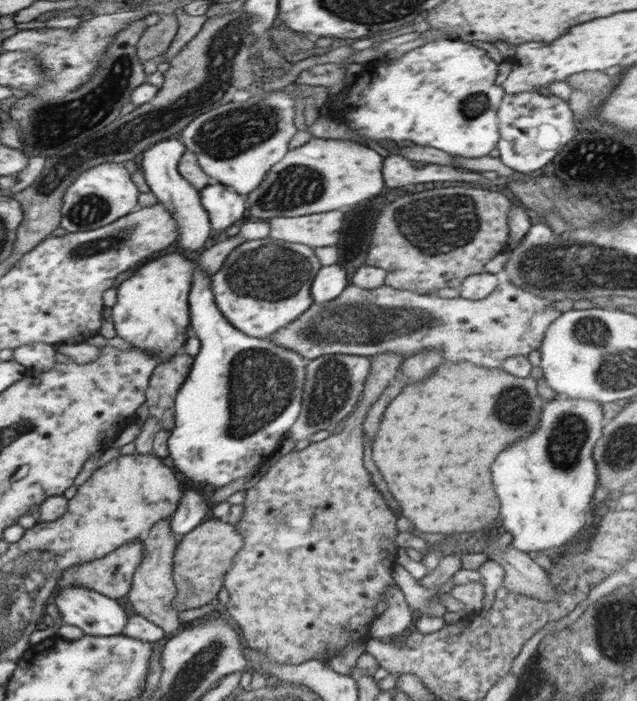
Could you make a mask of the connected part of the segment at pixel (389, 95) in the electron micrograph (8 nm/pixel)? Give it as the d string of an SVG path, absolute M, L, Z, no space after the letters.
M435 40L392 64L360 72L346 93L328 98L331 118L348 118L350 129L363 136L361 145L365 140L410 140L454 156L488 156L500 139L497 110L505 96L503 86L494 82L496 74L498 64L486 56L486 50L460 40Z

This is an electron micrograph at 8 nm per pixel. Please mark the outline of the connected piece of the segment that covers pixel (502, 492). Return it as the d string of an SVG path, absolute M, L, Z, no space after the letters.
M558 395L554 400L550 400L544 410L542 410L542 418L540 418L540 428L536 428L530 436L514 442L510 448L502 450L502 454L496 458L496 462L492 464L492 482L494 482L494 490L496 490L496 496L500 498L502 502L502 510L500 510L500 516L502 516L502 531L508 531L513 536L511 544L514 548L530 553L533 550L548 550L548 548L555 548L557 550L567 550L570 548L570 543L576 534L584 528L586 524L586 512L590 511L590 500L594 496L594 492L599 487L598 483L598 470L595 460L592 460L592 448L594 444L600 440L603 435L603 427L606 425L604 414L602 412L601 403L596 399L570 399Z

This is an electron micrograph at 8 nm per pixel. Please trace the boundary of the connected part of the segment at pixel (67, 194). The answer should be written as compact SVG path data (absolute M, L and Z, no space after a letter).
M108 162L85 170L64 191L60 227L72 232L102 228L138 207L139 188L121 163Z

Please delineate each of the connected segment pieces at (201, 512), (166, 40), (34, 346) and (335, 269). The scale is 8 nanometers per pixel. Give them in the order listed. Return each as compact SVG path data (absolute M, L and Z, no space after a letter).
M184 488L181 502L171 516L172 532L179 539L207 519L209 513L210 506L208 500L204 498L204 491Z
M174 13L164 14L159 23L147 26L136 44L136 56L139 61L144 64L166 52L176 32L178 32L178 19Z
M40 342L30 343L13 350L14 361L22 364L27 371L46 372L56 366L55 346Z
M337 262L330 266L321 266L311 284L310 294L314 304L321 305L336 299L347 287L346 284L348 284L346 270Z

